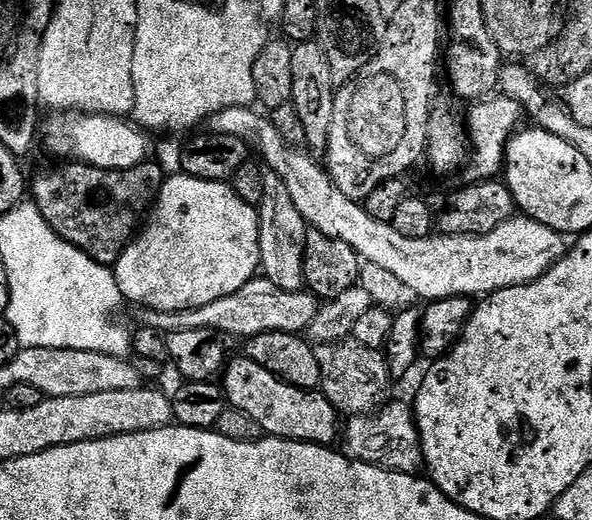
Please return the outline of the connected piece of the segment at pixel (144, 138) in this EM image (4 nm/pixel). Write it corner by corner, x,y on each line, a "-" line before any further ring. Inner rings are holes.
82,113
80,116
55,116
49,124
49,134
45,142
51,149
63,154
70,154
70,159
83,162
87,166
98,166
104,170
126,170
135,168
140,162
146,161
149,154
150,135
144,129
138,128
132,121
124,117
108,117
104,113

